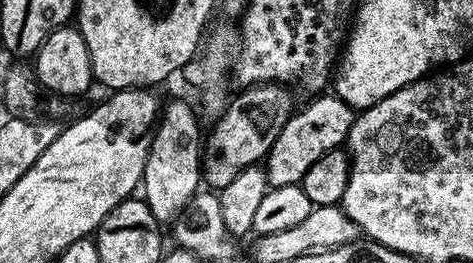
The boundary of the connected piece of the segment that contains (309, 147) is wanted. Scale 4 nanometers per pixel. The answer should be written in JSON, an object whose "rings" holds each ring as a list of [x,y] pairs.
{"rings":[[[325,92],[320,96],[314,97],[300,110],[301,107],[290,114],[287,124],[281,127],[275,144],[270,148],[267,157],[264,159],[263,169],[270,187],[298,185],[303,175],[307,172],[307,168],[311,168],[311,164],[315,164],[315,160],[319,160],[319,156],[323,156],[323,152],[331,152],[338,149],[348,139],[349,130],[353,127],[355,117],[353,107],[346,104],[342,98],[337,97],[336,93],[333,92]]]}

